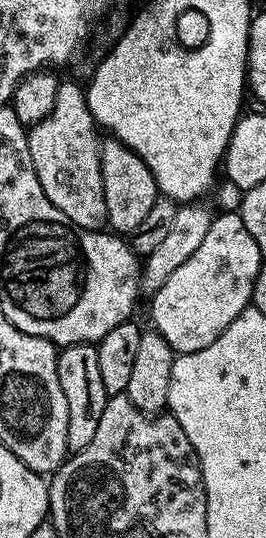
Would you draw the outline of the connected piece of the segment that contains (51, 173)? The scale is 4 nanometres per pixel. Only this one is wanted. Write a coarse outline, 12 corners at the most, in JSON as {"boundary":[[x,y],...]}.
{"boundary":[[63,81],[28,130],[42,192],[74,224],[108,222],[101,139]]}

